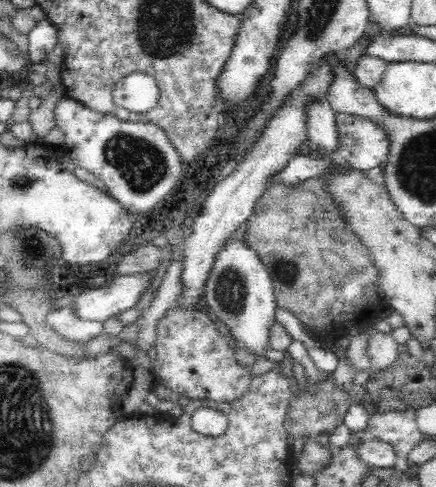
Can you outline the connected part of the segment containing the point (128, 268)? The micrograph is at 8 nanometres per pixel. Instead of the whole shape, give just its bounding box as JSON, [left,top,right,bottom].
[120,243,166,275]

